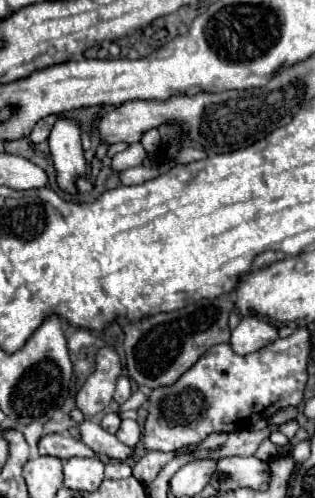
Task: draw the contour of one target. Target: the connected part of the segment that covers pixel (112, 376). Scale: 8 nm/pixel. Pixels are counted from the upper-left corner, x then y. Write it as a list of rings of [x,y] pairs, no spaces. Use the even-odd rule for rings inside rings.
[[[111,347],[97,353],[97,369],[79,389],[75,403],[85,417],[93,417],[107,409],[113,399],[117,377],[121,375],[121,359]]]

